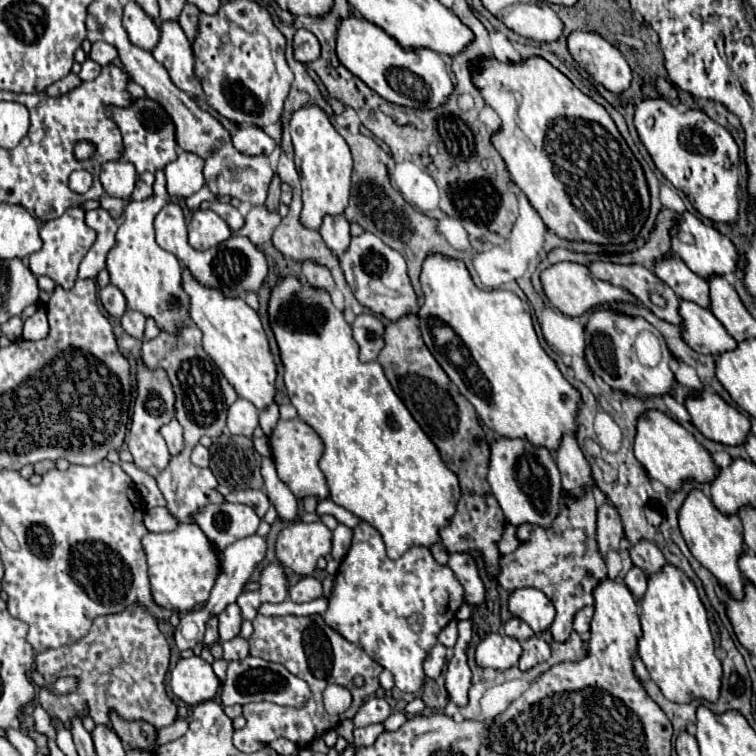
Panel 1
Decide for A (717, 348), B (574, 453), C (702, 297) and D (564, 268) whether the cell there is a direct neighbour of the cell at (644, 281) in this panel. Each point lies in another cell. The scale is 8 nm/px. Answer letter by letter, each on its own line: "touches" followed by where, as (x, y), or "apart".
A: touches (679, 313)
B: apart
C: touches (667, 285)
D: touches (616, 286)

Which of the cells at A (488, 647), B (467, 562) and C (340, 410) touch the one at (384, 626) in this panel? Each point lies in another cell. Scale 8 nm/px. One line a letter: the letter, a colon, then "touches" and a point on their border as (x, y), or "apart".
A: apart
B: touches (458, 580)
C: touches (384, 543)

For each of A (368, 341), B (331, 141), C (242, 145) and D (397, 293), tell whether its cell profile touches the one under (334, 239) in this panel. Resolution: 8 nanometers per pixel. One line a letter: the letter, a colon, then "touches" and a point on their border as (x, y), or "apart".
A: apart
B: touches (328, 214)
C: apart
D: touches (347, 246)

